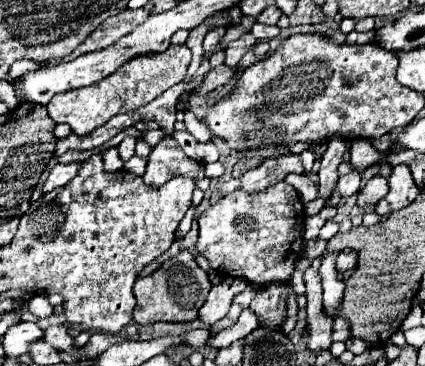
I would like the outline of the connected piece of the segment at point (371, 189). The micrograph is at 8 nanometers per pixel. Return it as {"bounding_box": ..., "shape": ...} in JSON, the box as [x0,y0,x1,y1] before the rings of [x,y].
{"bounding_box":[358,175,388,207],"shape":[[[374,175],[372,179],[368,179],[364,189],[358,191],[358,205],[360,207],[374,207],[386,193],[388,193],[386,177]]]}

